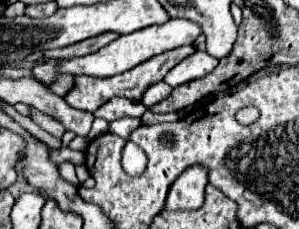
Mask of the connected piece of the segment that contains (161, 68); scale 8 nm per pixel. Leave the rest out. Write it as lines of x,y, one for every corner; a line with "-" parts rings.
186,45
186,47
178,47
178,49
172,49
172,51
166,51
166,53
160,53
140,65
136,65
134,69
126,71
126,73
120,73
120,75
114,75
114,77
106,77
106,79
96,79
96,77
88,77
88,75
82,75
82,77
76,77
76,87
66,95
66,101
74,107
74,109
80,109
80,111
96,111
100,105
104,105
106,101
110,101
112,97
126,97
126,99
132,99
132,101
140,101
144,91
162,81
164,75
174,67
178,65
182,59
186,59
188,55
192,55
194,45

